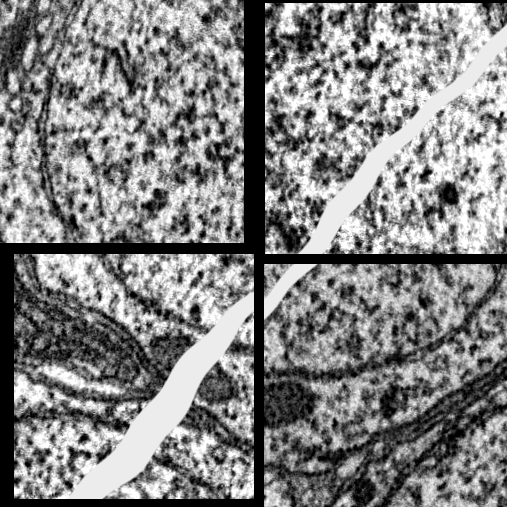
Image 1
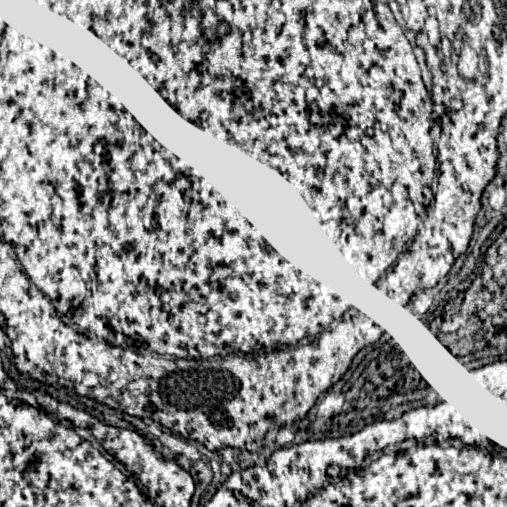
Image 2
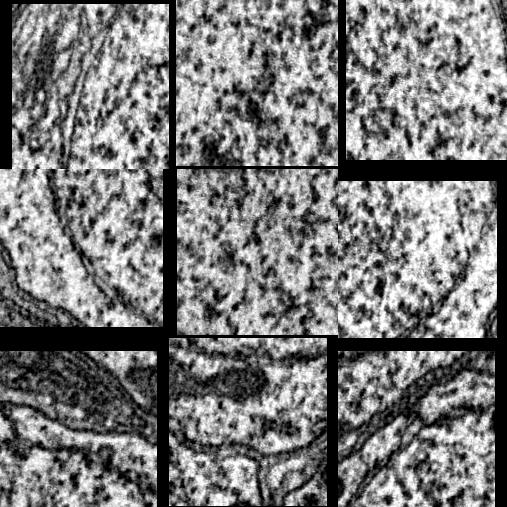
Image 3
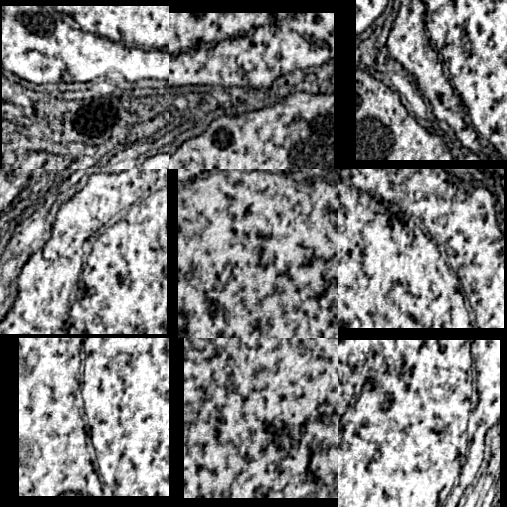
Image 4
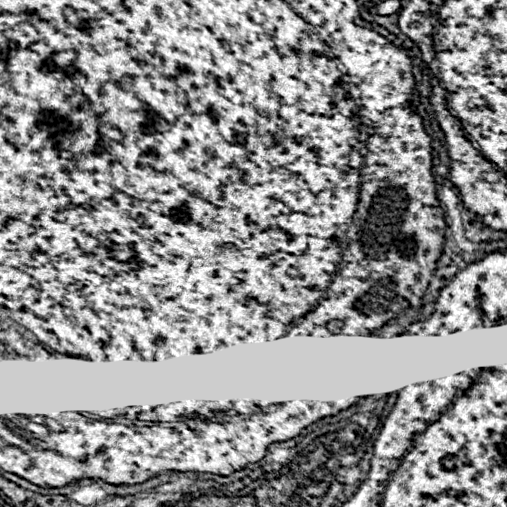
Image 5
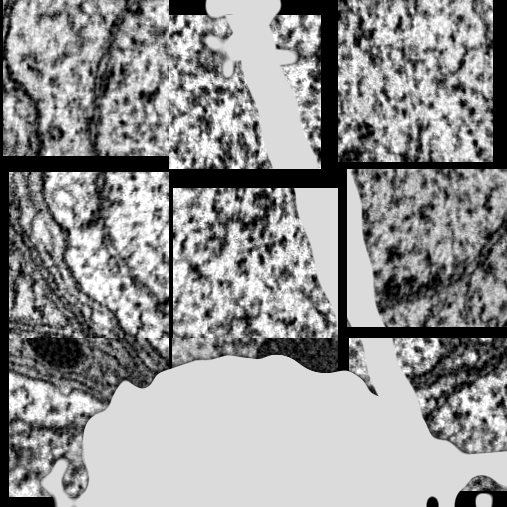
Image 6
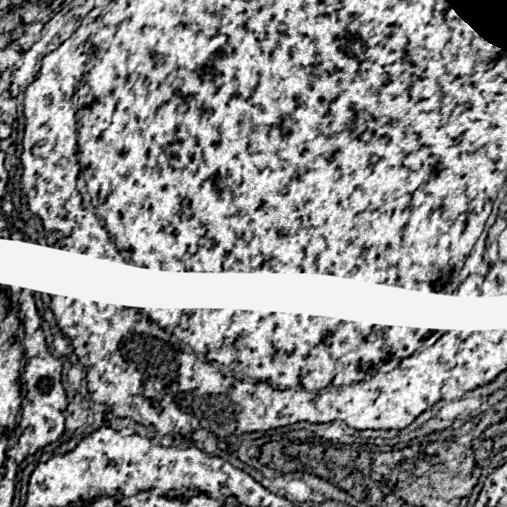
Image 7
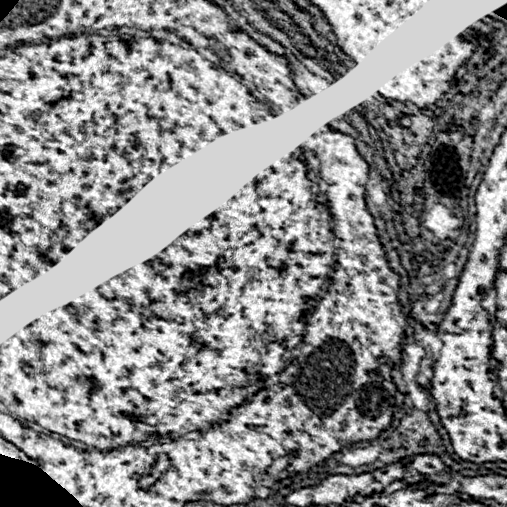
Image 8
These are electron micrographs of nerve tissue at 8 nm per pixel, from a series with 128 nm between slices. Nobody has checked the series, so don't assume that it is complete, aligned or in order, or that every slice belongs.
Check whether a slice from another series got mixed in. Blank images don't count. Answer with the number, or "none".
none

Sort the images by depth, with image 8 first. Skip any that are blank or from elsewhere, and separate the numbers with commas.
8, 6, 4, 2, 5, 7, 1, 3

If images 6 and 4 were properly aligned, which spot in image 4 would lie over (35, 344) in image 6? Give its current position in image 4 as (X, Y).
(80, 116)

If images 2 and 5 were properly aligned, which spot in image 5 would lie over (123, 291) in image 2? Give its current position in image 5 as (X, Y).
(302, 134)

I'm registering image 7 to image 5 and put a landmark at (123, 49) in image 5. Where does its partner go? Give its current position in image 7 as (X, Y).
(256, 16)

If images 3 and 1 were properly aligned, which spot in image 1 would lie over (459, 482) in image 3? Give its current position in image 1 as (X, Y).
(489, 487)

